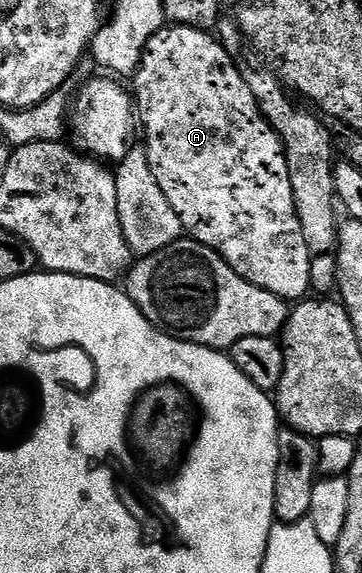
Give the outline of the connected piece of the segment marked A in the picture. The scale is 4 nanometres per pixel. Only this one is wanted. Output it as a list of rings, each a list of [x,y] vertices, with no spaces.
[[[174,25],[173,27],[159,29],[147,41],[142,60],[138,63],[138,68],[133,74],[133,77],[135,76],[134,89],[132,88],[132,105],[136,110],[136,121],[137,124],[138,121],[142,124],[142,133],[146,136],[146,154],[144,154],[146,166],[152,171],[160,191],[164,191],[164,199],[168,199],[168,203],[172,211],[178,216],[183,230],[198,244],[205,245],[207,250],[217,254],[235,277],[241,277],[249,285],[255,285],[257,289],[263,289],[287,303],[301,302],[309,294],[306,292],[310,289],[310,249],[306,246],[305,239],[302,238],[304,233],[300,228],[300,218],[294,204],[294,191],[290,184],[290,173],[285,168],[282,170],[280,166],[273,165],[273,161],[278,161],[281,157],[283,160],[283,142],[257,112],[254,112],[254,114],[244,107],[242,99],[244,89],[239,82],[237,84],[234,81],[234,65],[226,57],[228,55],[223,46],[217,40],[214,42],[209,36],[211,34],[201,28],[193,28],[189,25]]]

